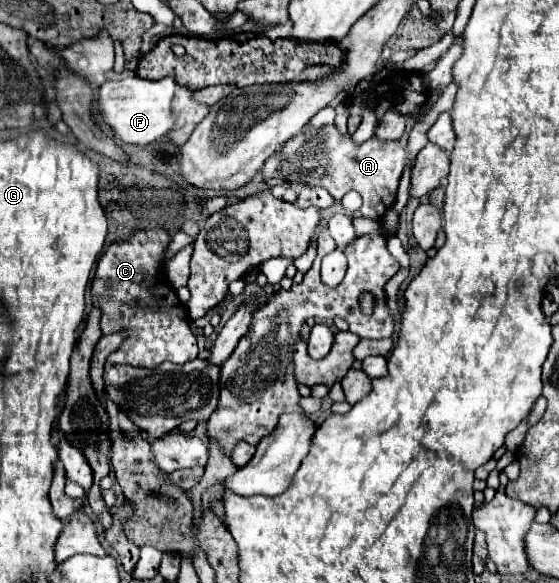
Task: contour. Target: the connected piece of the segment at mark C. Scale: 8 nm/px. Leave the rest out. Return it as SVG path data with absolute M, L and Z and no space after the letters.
M139 229L129 239L109 245L109 249L101 255L97 263L97 271L91 283L91 301L93 307L101 309L101 331L103 335L125 331L127 337L117 351L113 351L107 361L109 363L127 363L133 367L153 369L163 361L171 363L187 363L197 357L197 339L189 327L189 315L185 305L179 301L175 289L167 285L165 277L165 251L171 243L171 237L165 229Z

